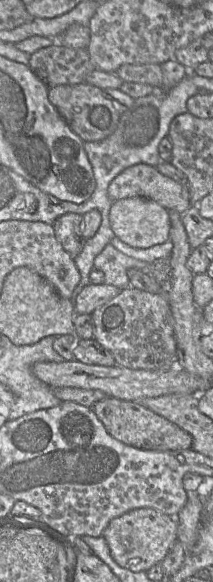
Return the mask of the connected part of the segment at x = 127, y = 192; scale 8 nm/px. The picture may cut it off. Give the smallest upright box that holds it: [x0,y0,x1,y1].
[108,163,190,214]

